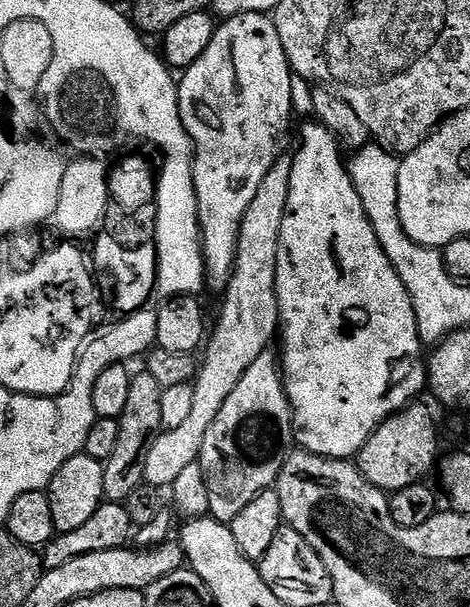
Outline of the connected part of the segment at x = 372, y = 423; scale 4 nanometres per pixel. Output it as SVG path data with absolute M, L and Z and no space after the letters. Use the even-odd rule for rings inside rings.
M321 123L306 125L302 129L302 146L298 154L293 154L290 162L290 190L288 191L288 207L284 215L284 227L280 227L280 251L276 263L276 299L278 300L278 324L280 341L282 337L282 353L280 352L280 372L282 383L286 386L286 394L290 400L290 410L294 416L294 440L307 453L315 453L321 457L339 459L357 458L360 447L368 443L368 439L393 413L399 413L411 404L428 385L428 361L422 352L424 346L418 334L416 311L412 307L412 299L400 279L396 275L396 267L384 255L384 247L380 247L380 239L376 239L376 231L372 231L372 223L364 211L364 203L360 203L360 195L350 178L350 170L344 164L340 152L340 142L334 134L326 130Z

